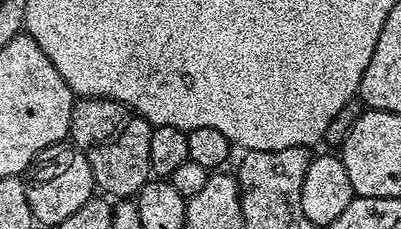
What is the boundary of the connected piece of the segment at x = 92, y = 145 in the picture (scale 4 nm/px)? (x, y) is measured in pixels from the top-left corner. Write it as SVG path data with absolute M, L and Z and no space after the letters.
M79 98L71 108L70 141L76 150L83 153L85 160L89 160L96 187L115 200L127 200L138 195L139 189L152 181L149 164L152 129L151 123L140 114L108 98Z

